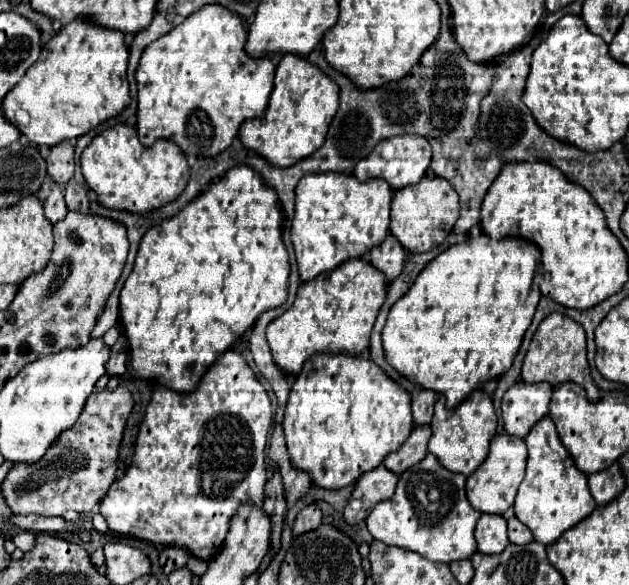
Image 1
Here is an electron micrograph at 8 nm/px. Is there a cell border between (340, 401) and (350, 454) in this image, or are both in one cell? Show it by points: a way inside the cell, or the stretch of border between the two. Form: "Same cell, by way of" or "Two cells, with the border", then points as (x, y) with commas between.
Same cell, by way of (340, 429)

